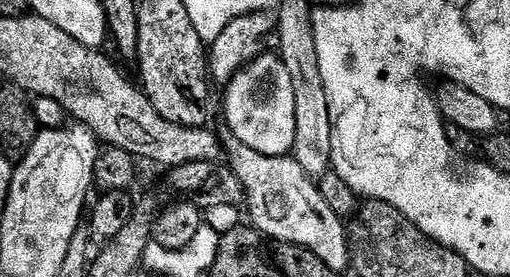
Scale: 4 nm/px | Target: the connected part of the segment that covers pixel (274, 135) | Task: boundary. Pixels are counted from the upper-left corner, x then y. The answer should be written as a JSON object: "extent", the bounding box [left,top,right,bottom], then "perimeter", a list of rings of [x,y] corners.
{"extent":[224,64,296,157],"perimeter":[[[258,64],[247,65],[224,86],[226,91],[226,126],[239,146],[252,148],[264,156],[287,157],[296,135],[296,113],[291,85],[281,72],[269,74]]]}

